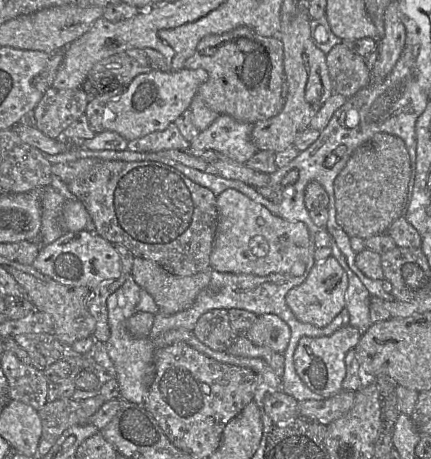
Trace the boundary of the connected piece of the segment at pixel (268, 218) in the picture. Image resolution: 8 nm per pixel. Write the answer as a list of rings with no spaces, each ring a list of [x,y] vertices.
[[[226,189],[218,195],[216,206],[218,222],[210,255],[210,266],[213,271],[256,276],[267,276],[273,273],[301,276],[305,272],[310,234],[304,222],[288,221],[275,216],[266,207],[235,189]]]

